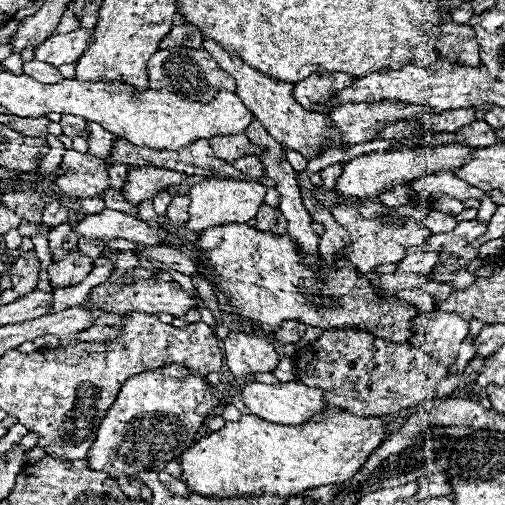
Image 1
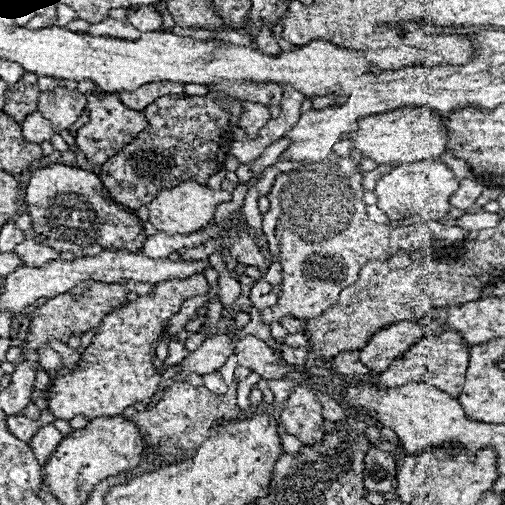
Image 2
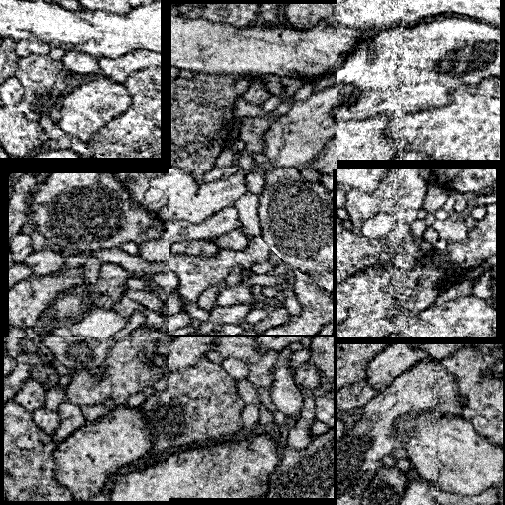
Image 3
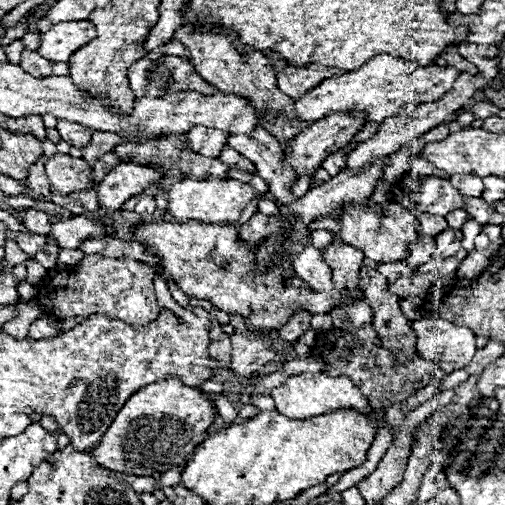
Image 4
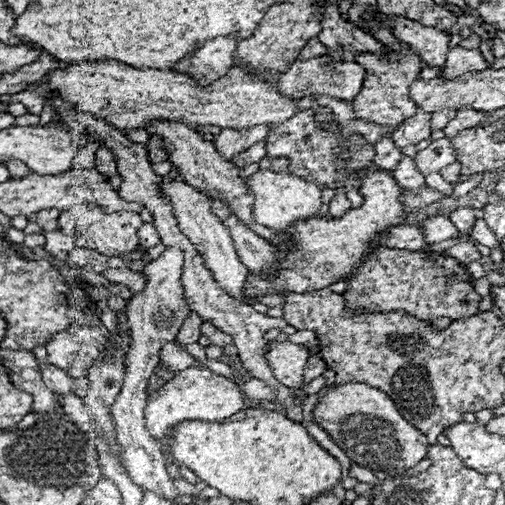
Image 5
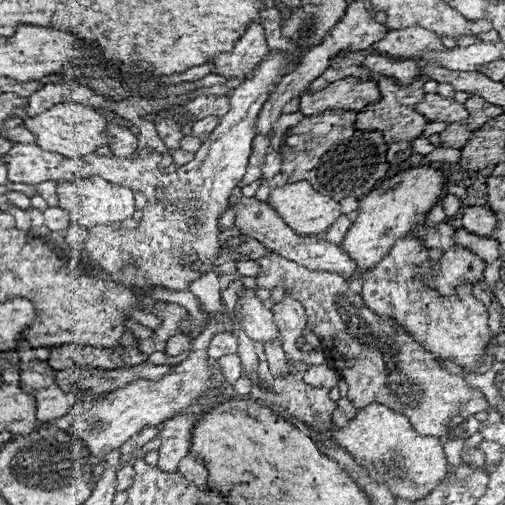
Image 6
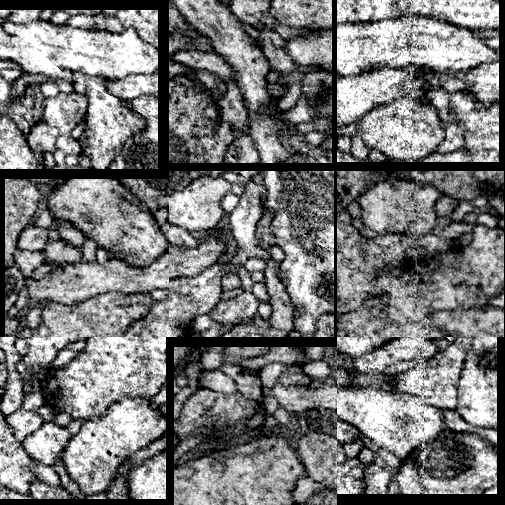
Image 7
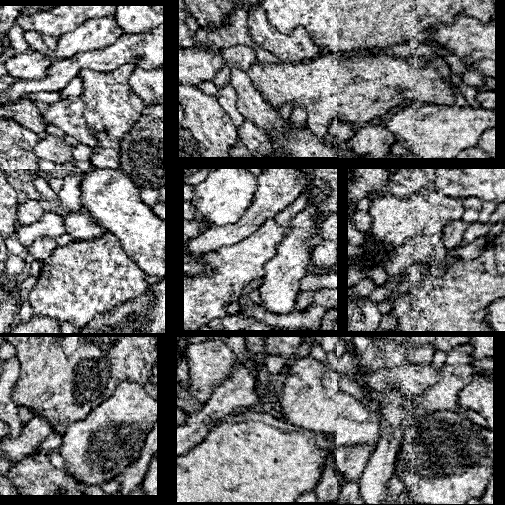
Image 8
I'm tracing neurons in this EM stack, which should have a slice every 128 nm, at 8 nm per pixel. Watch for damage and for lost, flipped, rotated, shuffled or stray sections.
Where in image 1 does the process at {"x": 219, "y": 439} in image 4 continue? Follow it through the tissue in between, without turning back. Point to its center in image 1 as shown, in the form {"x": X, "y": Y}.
{"x": 255, "y": 456}

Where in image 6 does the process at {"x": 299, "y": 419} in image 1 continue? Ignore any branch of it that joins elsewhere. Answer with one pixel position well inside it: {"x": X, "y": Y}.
{"x": 106, "y": 426}

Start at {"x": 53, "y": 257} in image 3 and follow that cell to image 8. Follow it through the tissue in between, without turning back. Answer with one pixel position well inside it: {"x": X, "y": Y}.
{"x": 81, "y": 226}

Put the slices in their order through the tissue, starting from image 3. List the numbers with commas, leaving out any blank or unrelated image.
3, 2, 7, 6, 8, 5, 4, 1

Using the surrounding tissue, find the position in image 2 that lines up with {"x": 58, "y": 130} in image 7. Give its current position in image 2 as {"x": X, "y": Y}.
{"x": 58, "y": 128}

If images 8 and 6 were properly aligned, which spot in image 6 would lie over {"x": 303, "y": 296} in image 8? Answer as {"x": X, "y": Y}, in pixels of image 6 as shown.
{"x": 211, "y": 299}

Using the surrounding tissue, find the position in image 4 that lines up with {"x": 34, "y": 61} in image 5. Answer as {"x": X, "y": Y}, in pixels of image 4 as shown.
{"x": 462, "y": 61}

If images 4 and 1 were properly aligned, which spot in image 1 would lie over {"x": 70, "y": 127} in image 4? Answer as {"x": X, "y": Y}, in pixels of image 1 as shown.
{"x": 79, "y": 124}

